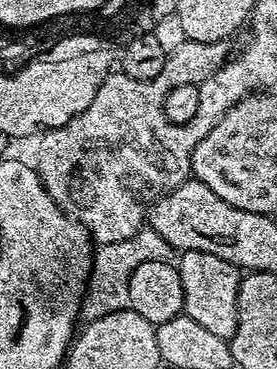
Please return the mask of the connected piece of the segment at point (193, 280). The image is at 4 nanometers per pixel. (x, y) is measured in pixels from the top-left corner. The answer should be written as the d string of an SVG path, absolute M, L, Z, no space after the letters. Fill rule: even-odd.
M206 250L180 252L178 267L182 278L183 315L194 318L198 326L218 334L218 338L231 341L233 334L238 330L238 292L242 279L241 269L226 262L226 258L218 258L218 254L210 254Z

